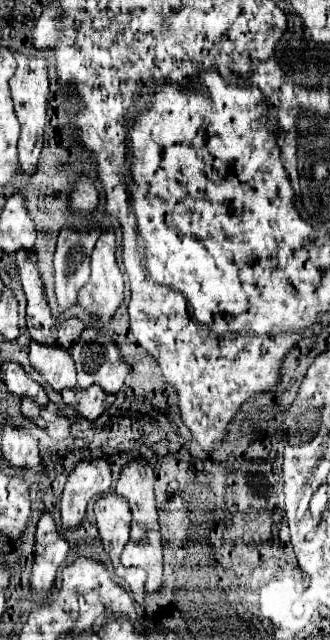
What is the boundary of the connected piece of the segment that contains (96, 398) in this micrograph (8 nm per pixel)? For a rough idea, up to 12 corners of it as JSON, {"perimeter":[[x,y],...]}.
{"perimeter":[[89,386],[65,388],[63,402],[95,420],[111,408],[115,394]]}

